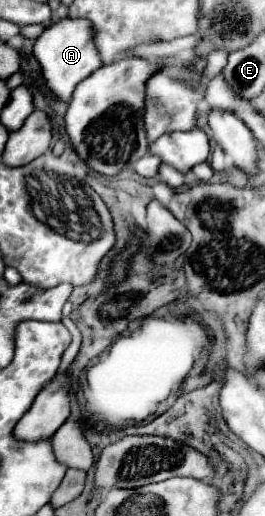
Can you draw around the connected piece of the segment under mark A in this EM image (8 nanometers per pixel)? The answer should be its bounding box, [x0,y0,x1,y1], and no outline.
[35,17,103,101]

